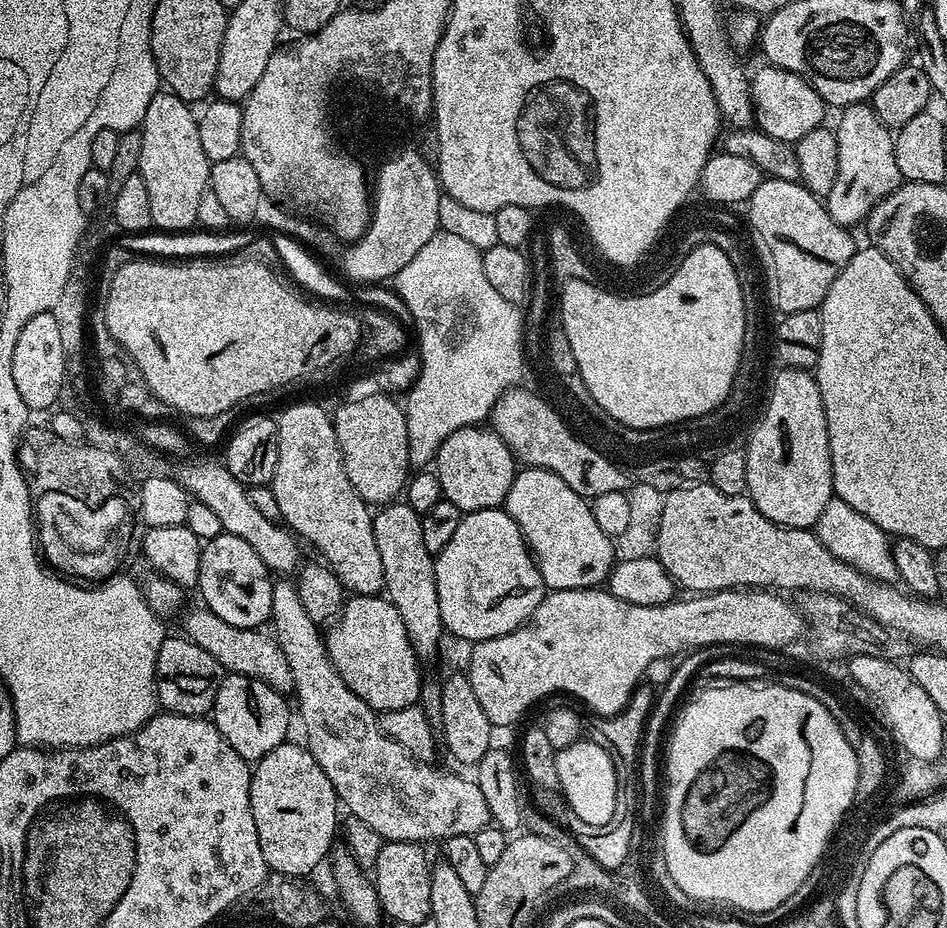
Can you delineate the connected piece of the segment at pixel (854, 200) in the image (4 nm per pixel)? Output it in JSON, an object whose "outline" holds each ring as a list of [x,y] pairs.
{"outline":[[[871,103],[850,104],[841,112],[844,113],[840,116],[840,125],[835,125],[834,128],[838,138],[838,178],[834,178],[834,186],[830,186],[826,197],[826,207],[830,218],[834,218],[834,222],[838,222],[843,228],[851,229],[852,224],[863,225],[867,221],[874,205],[879,200],[885,200],[895,188],[900,187],[902,177],[898,170],[898,162],[894,162],[896,142],[893,129],[886,127],[878,118]]]}

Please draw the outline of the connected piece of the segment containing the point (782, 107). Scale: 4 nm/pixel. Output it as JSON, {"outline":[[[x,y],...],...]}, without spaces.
{"outline":[[[763,66],[755,73],[751,73],[752,106],[754,120],[759,131],[770,138],[778,138],[778,142],[795,145],[802,138],[802,134],[810,134],[810,130],[821,127],[825,123],[824,111],[826,105],[823,98],[798,74],[785,68]]]}

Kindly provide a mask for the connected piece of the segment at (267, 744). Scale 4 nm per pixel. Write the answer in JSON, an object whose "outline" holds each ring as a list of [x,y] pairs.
{"outline":[[[228,674],[218,686],[210,719],[243,760],[255,762],[289,739],[288,704],[284,700],[285,693],[275,692],[266,682]]]}

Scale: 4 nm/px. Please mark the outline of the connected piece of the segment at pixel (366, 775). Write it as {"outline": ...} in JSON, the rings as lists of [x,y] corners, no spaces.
{"outline":[[[278,578],[273,581],[271,610],[270,624],[271,627],[274,626],[273,635],[286,656],[287,665],[290,666],[294,696],[298,698],[300,716],[306,732],[305,745],[335,786],[339,803],[343,807],[345,804],[355,819],[378,830],[378,834],[384,837],[385,841],[443,842],[451,836],[475,836],[483,828],[489,827],[486,798],[482,798],[482,790],[476,785],[475,779],[468,777],[467,780],[464,776],[455,776],[452,772],[439,772],[438,769],[431,768],[428,762],[421,762],[397,740],[392,740],[380,729],[377,713],[373,712],[370,706],[366,706],[366,702],[362,702],[362,698],[358,698],[358,694],[354,694],[350,686],[346,686],[346,682],[332,664],[321,629],[306,613],[301,599],[298,598],[296,585],[291,579]]]}

